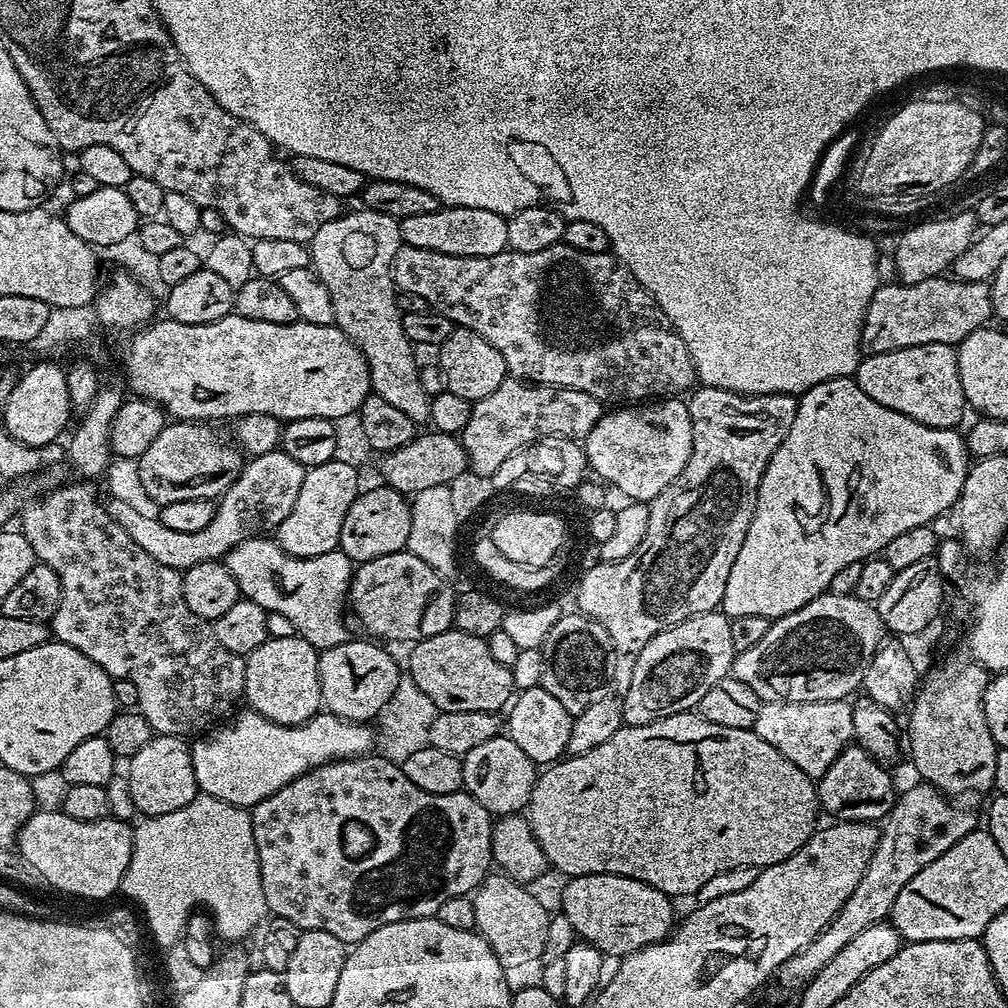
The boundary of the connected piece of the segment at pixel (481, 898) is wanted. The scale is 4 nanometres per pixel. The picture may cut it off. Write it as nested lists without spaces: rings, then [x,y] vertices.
[[[489,874],[480,883],[472,896],[474,902],[474,918],[476,919],[475,931],[480,933],[480,937],[494,950],[494,958],[506,970],[520,968],[523,964],[528,964],[531,960],[540,960],[544,954],[544,935],[548,925],[549,909],[544,909],[544,904],[532,893],[531,887],[525,886],[519,880],[514,880],[510,876],[503,874]]]

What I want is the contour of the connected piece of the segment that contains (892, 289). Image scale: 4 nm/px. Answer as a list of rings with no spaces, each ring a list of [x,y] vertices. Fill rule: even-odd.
[[[941,274],[913,284],[893,283],[881,283],[874,298],[870,298],[870,306],[866,306],[866,318],[860,331],[860,351],[864,356],[886,354],[890,350],[902,350],[910,346],[927,344],[958,346],[971,332],[985,327],[993,319],[992,290],[983,280],[966,282]]]

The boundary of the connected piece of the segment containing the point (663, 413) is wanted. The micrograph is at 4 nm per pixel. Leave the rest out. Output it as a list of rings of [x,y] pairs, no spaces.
[[[657,398],[605,411],[583,441],[589,469],[632,502],[651,502],[686,466],[692,449],[692,419],[680,398]]]

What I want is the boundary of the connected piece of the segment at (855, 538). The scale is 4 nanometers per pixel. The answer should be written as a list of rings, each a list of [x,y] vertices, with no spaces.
[[[850,376],[830,378],[826,382],[818,382],[810,390],[800,393],[794,414],[794,422],[790,422],[790,430],[786,438],[782,438],[782,446],[774,450],[766,470],[762,474],[762,482],[758,486],[758,498],[754,506],[754,518],[750,522],[750,530],[746,530],[746,542],[742,542],[742,550],[738,550],[738,558],[734,558],[734,566],[730,570],[730,579],[726,582],[726,594],[722,611],[725,616],[741,616],[742,614],[762,614],[770,622],[780,616],[790,614],[806,602],[824,595],[831,589],[834,574],[851,564],[861,563],[877,554],[883,553],[886,542],[905,530],[914,530],[914,526],[931,525],[944,511],[955,509],[956,502],[962,494],[962,482],[966,482],[966,474],[970,467],[968,445],[963,435],[959,436],[956,428],[931,428],[922,426],[922,422],[914,422],[906,414],[898,414],[898,410],[890,410],[882,406],[882,402],[874,402],[866,390],[856,385]]]

